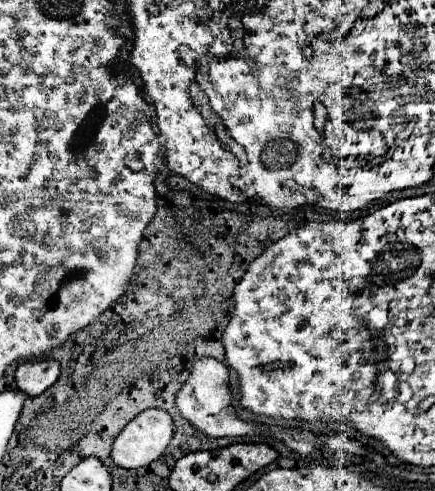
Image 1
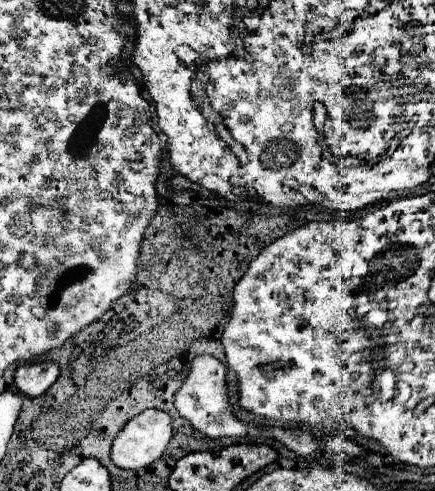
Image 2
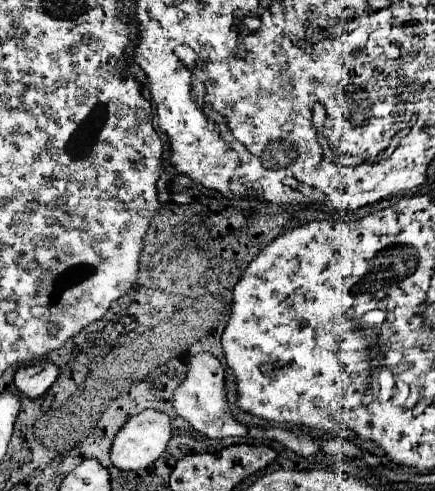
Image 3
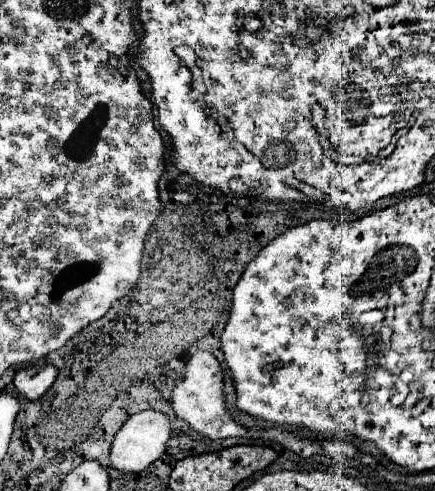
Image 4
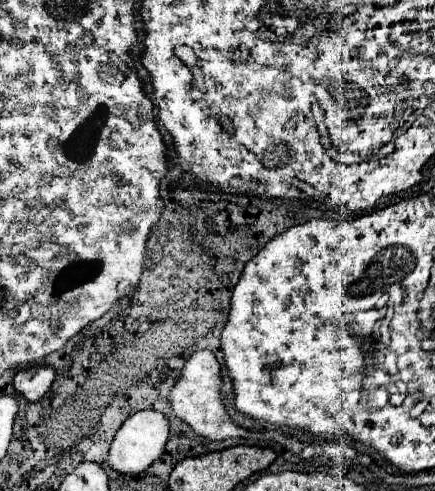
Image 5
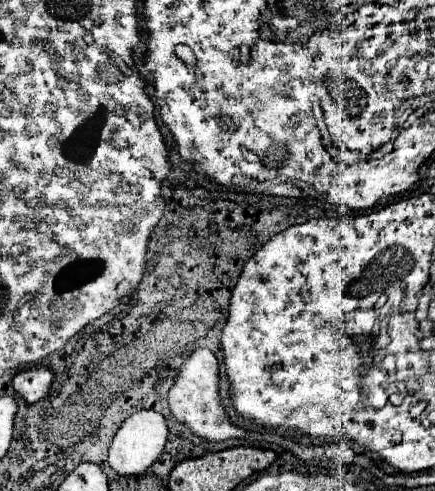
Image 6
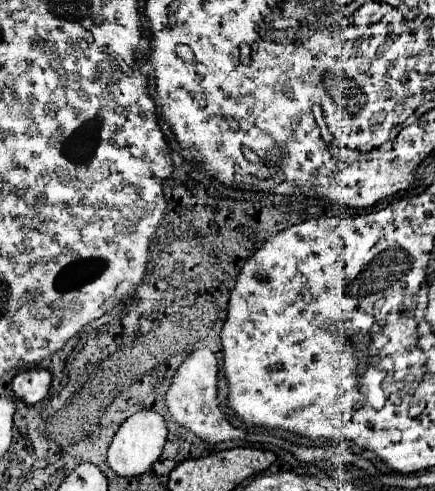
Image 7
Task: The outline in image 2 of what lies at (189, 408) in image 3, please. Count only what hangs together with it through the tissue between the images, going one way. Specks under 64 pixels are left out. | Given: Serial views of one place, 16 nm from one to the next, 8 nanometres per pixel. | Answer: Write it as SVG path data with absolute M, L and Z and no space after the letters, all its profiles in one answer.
M196 356L192 360L190 374L186 382L176 392L174 406L182 418L186 418L196 430L206 434L208 438L224 438L224 436L248 436L248 426L236 426L236 418L230 412L230 396L226 386L228 370L222 362L218 362L214 356Z

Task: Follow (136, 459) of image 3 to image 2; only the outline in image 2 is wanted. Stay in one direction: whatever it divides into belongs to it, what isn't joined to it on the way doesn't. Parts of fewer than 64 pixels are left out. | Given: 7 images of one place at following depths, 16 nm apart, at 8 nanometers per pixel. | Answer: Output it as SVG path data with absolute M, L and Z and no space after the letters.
M150 408L150 410L144 410L140 412L138 416L134 416L116 436L114 444L112 444L112 462L118 466L118 468L124 468L124 470L138 470L138 468L146 468L150 466L154 460L158 460L168 442L172 438L172 418L168 412L164 410L156 410L156 408Z

